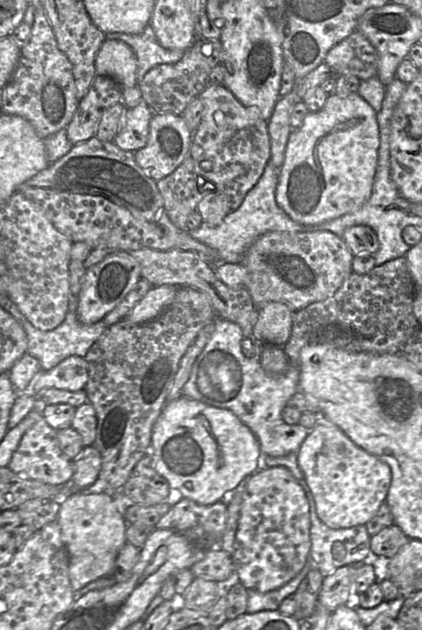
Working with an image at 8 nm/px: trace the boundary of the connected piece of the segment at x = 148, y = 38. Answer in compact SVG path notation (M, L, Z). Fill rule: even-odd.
M150 24L139 34L108 33L109 39L118 39L126 42L134 51L137 58L137 83L153 67L159 64L172 64L178 62L184 55L182 50L168 50L164 48L155 35Z

